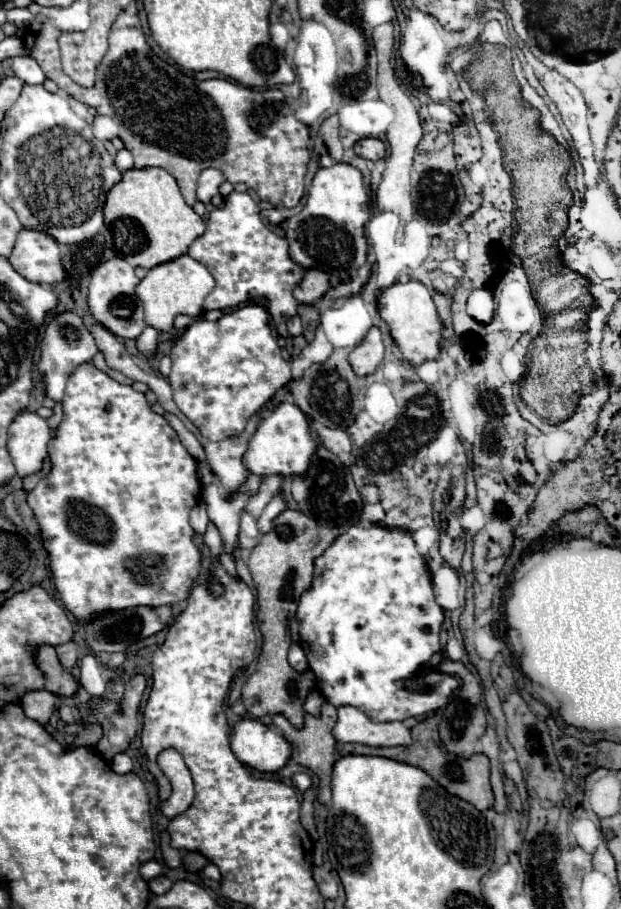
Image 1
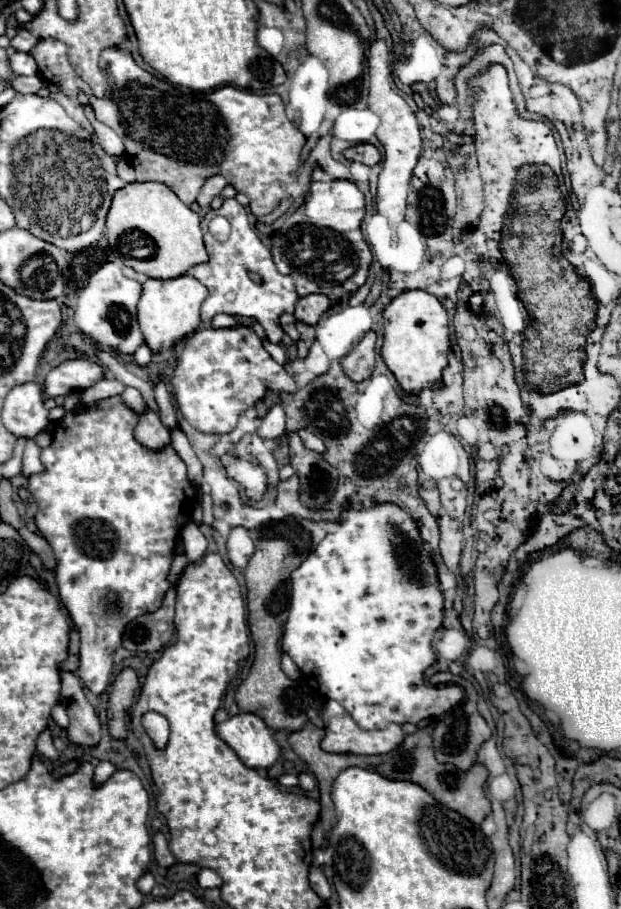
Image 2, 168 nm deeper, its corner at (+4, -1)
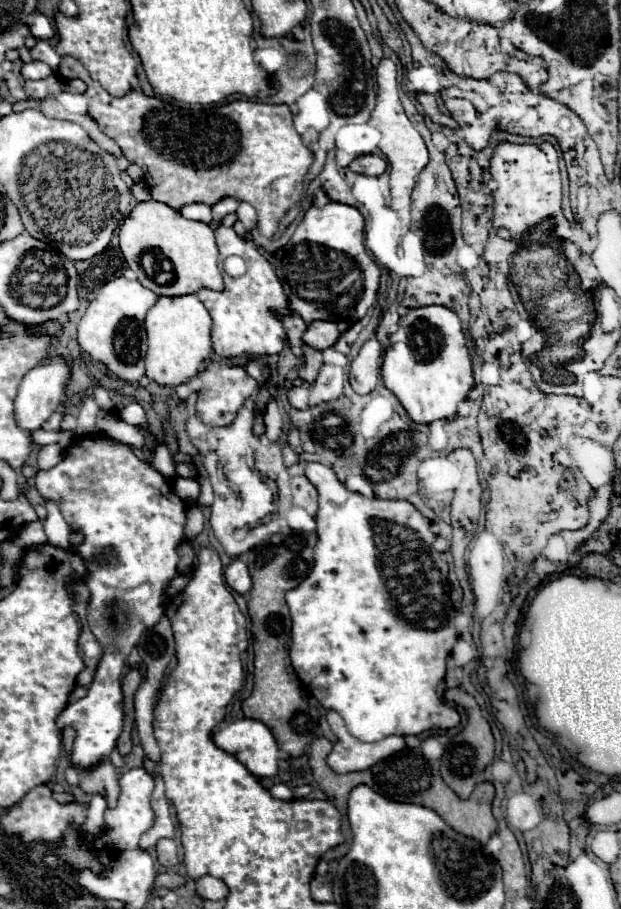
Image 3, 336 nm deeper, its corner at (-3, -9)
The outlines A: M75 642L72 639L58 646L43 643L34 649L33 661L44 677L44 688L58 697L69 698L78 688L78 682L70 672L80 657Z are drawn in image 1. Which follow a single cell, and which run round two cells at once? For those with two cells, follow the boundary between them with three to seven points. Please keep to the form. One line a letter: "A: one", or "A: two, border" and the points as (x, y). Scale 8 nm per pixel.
A: two, border (56, 646), (55, 652), (60, 664), (69, 671)

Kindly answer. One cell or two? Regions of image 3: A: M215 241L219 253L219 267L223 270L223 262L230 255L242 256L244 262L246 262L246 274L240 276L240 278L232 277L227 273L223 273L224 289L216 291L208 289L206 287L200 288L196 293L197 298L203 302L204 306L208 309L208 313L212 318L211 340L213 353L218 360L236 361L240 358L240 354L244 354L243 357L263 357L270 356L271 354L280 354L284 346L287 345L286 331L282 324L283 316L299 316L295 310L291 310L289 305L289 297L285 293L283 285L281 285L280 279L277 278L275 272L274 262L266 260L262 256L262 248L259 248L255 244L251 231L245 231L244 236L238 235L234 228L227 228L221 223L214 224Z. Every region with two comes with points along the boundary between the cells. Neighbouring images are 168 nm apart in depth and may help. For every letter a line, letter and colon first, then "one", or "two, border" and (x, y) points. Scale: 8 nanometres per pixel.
A: one

